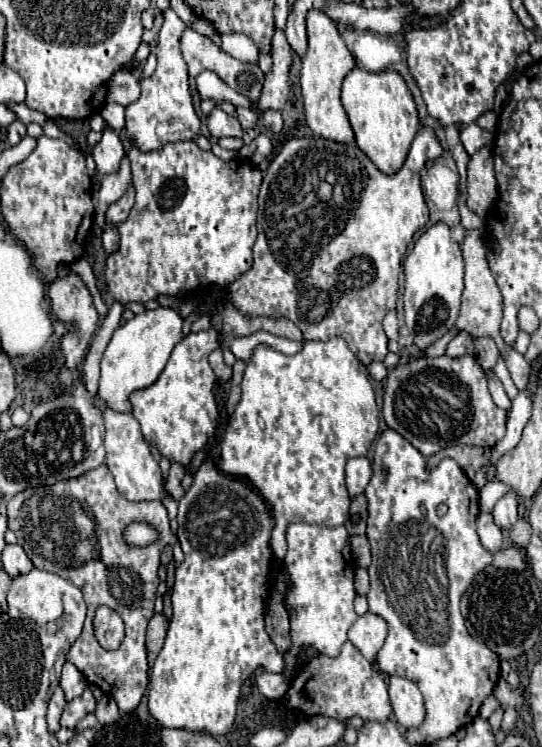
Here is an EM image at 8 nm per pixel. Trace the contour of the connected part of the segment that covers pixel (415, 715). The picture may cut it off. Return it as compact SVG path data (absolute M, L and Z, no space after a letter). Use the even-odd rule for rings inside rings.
M390 676L388 694L390 694L390 704L394 710L394 716L404 728L414 728L424 720L422 694L412 680L400 678L400 676Z

